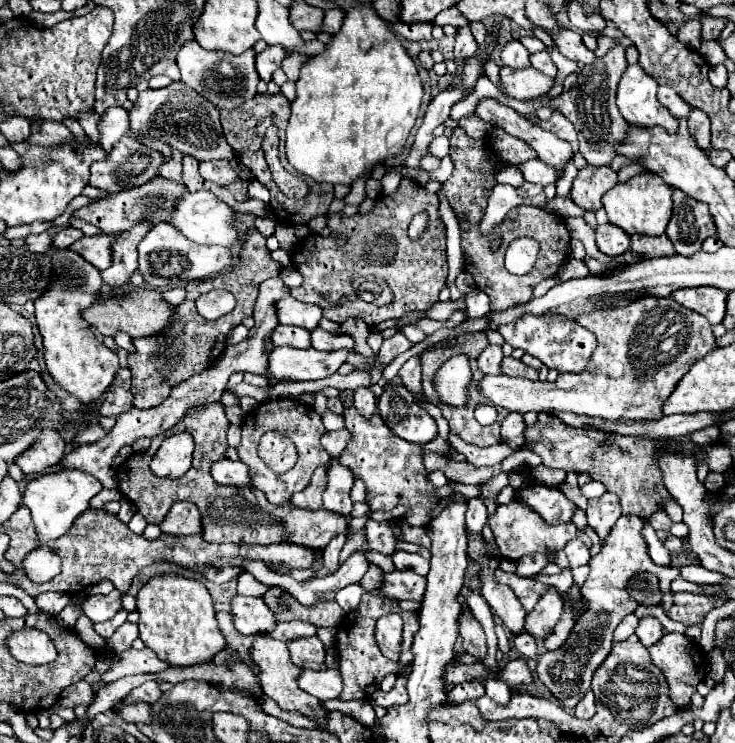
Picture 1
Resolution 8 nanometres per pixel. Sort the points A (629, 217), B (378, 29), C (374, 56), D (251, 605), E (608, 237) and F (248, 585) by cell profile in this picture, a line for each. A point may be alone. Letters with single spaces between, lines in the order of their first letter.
A
B C
D
E
F

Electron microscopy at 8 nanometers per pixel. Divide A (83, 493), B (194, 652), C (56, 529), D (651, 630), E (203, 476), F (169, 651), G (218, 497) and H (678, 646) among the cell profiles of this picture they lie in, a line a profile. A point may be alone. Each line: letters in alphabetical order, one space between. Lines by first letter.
A C
B F
D
E G
H

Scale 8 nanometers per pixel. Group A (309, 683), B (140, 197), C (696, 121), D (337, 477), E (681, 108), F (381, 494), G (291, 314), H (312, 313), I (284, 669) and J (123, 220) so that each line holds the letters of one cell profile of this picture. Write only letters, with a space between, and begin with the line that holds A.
A
B J
C
D
E
F
G H
I

